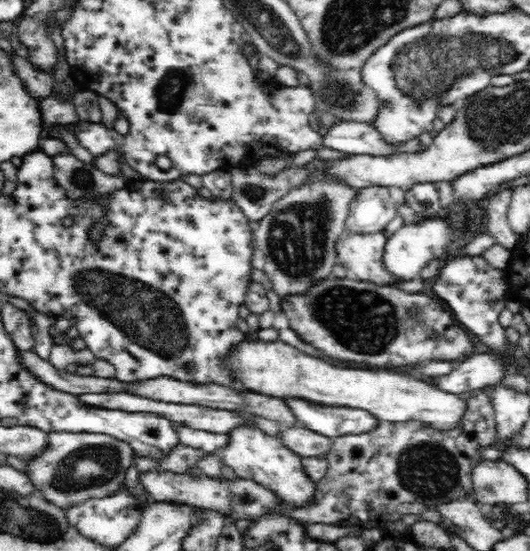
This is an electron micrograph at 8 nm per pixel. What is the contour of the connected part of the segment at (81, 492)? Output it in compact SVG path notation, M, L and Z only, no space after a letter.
M49 431L45 446L28 459L24 459L24 475L35 492L50 503L65 510L83 499L110 495L124 482L126 471L132 465L133 449L111 435Z

